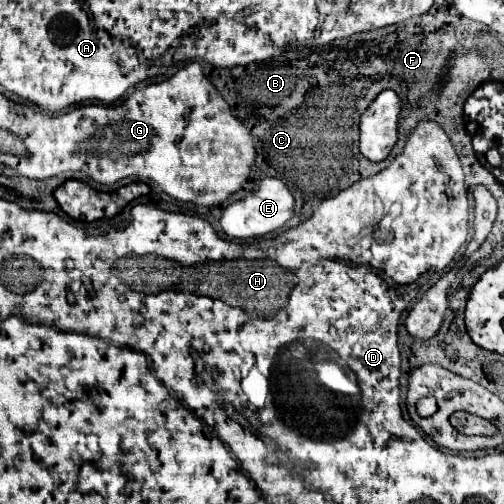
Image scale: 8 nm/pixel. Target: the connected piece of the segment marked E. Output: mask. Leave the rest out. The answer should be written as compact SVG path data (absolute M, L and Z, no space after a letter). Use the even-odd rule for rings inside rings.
M266 177L258 183L256 191L248 193L240 201L234 201L222 211L220 225L222 225L222 231L232 239L250 239L250 237L260 237L284 227L284 223L292 215L294 215L294 197L288 191L288 187L280 179Z

